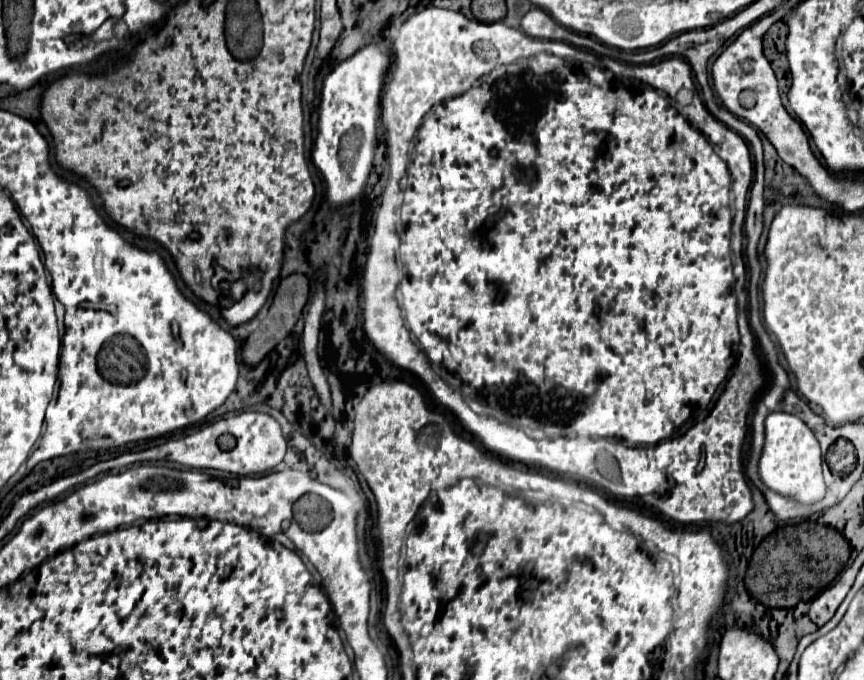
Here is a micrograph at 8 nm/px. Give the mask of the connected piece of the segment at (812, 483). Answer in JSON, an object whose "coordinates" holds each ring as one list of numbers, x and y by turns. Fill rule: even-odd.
{"coordinates":[[770,413,766,417,766,443,760,457,762,481,780,495,792,497,802,505,816,503,824,497,822,451,808,425,790,413]]}

